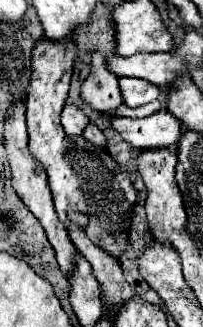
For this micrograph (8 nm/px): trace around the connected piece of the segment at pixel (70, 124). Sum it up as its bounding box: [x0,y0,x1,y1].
[61,103,89,137]

